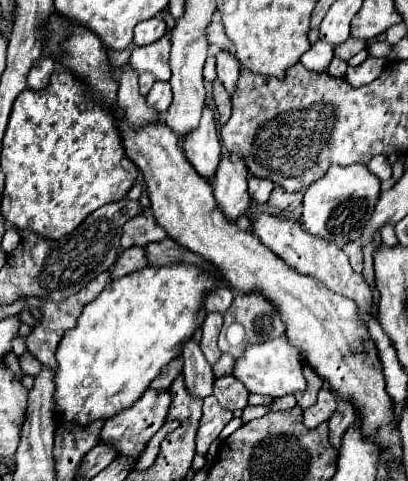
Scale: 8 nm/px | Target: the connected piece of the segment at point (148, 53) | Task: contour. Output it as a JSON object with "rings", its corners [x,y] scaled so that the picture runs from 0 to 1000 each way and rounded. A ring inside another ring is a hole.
{"rings":[[[392,79],[377,91],[328,100],[319,116],[319,137],[328,146],[358,146],[382,158],[382,166],[412,166],[417,162],[417,137],[412,137],[412,112],[417,112],[417,87],[407,79]]]}

